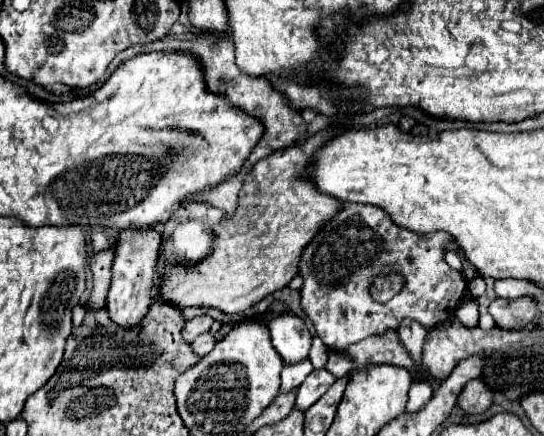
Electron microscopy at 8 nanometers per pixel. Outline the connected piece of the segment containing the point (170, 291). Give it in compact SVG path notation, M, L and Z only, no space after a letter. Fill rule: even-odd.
M320 131L304 141L304 147L292 145L256 163L244 177L236 213L212 227L212 253L194 265L166 263L164 275L158 279L158 285L154 285L154 297L178 309L212 307L234 315L250 309L266 295L284 289L298 273L300 249L304 249L308 239L340 209L340 201L322 195L302 177L312 153L332 135L334 131Z

